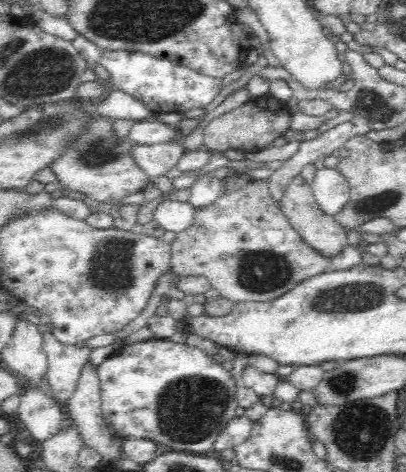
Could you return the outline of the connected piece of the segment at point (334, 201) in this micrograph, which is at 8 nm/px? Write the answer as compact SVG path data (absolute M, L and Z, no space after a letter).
M334 167L318 169L310 186L320 209L334 216L349 198L349 184L346 177Z

